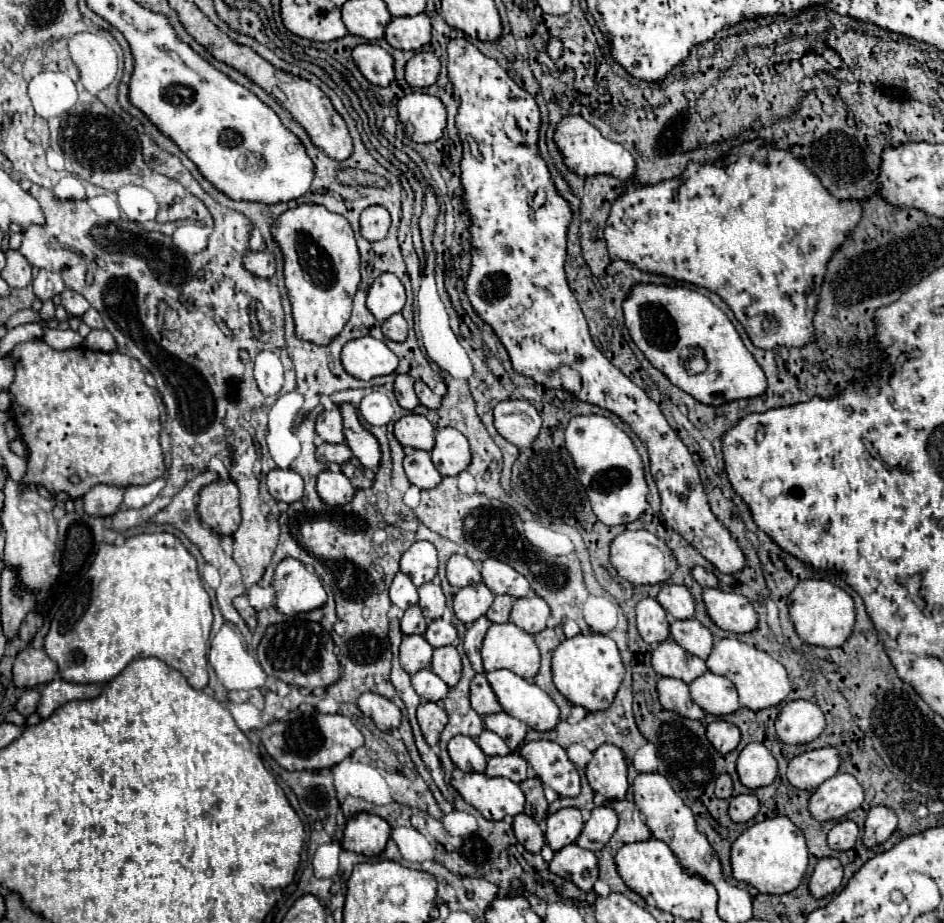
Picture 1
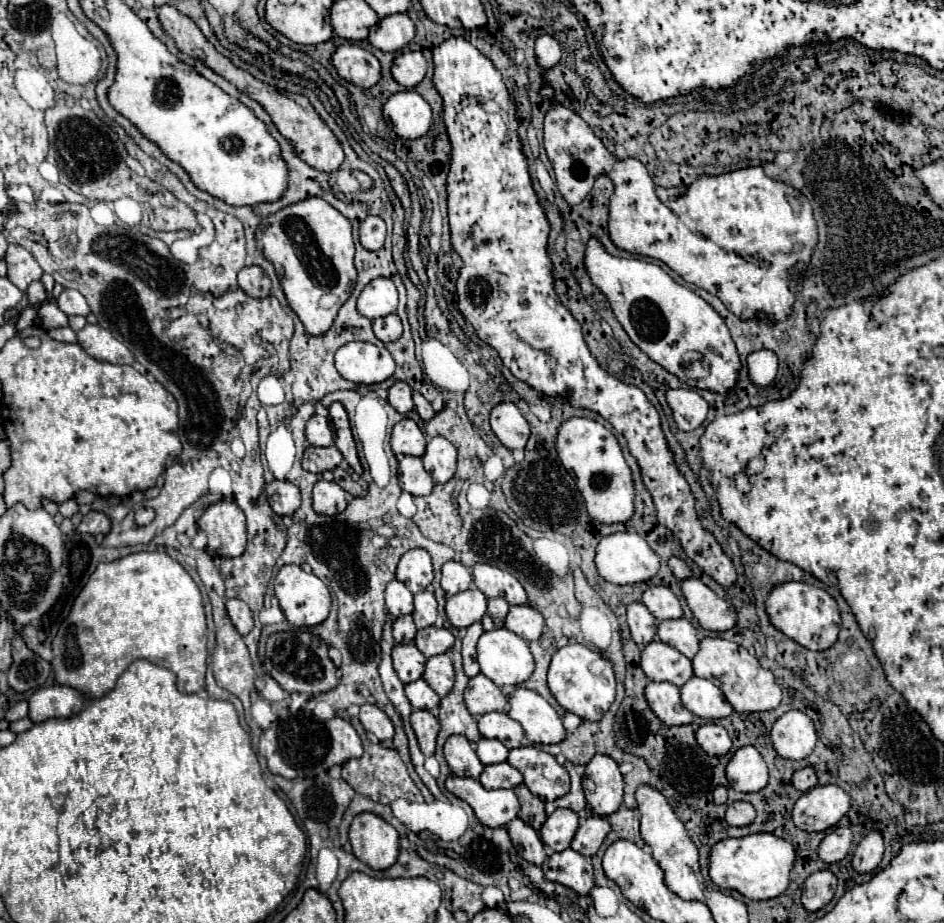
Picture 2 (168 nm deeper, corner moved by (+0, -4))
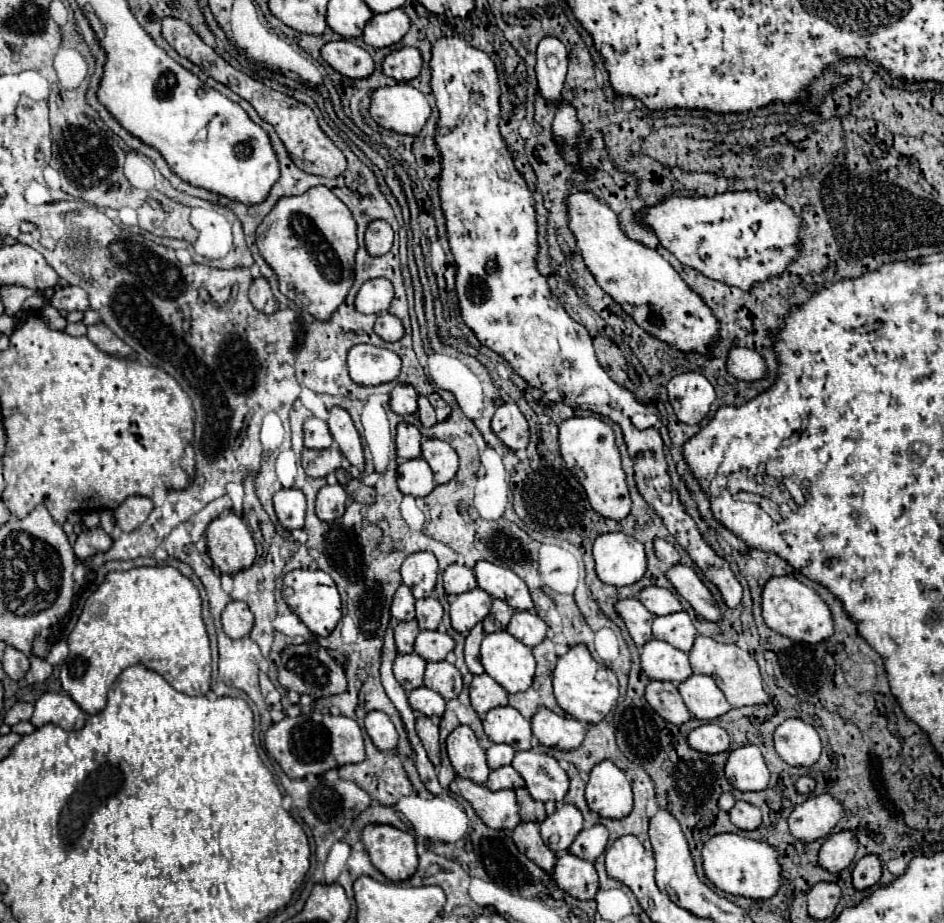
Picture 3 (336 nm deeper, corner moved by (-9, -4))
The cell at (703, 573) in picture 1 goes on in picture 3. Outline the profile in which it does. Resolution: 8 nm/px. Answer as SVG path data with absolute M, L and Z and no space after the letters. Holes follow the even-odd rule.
M654 539L654 553L656 553L656 557L660 559L660 563L664 567L670 567L670 565L674 565L674 563L680 561L680 555L674 549L674 545L666 543L664 539Z

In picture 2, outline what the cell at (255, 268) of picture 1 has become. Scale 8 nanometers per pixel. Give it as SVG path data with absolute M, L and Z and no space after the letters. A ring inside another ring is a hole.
M251 265L239 271L239 285L251 297L267 297L271 289L271 279L259 265Z

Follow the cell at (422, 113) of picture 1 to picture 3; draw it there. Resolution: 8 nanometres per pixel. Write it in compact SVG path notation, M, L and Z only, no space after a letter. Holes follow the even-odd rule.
M396 83L392 87L380 87L372 93L370 115L384 129L416 135L430 117L430 105L412 85Z

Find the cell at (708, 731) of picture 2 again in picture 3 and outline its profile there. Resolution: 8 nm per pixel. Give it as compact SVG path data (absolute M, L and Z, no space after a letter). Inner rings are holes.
M704 723L698 729L688 733L688 745L702 753L714 755L714 753L722 753L730 747L730 737L716 723Z

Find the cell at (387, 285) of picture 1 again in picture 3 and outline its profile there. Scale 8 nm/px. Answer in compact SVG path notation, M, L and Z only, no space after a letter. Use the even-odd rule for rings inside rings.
M382 277L370 279L360 287L360 291L354 299L354 307L356 307L356 311L366 313L366 315L368 313L378 315L390 307L392 299L394 299L394 287L390 285L390 281L386 281Z

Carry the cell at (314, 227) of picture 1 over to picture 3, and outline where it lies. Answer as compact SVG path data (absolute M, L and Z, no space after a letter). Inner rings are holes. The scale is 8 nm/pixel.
M324 185L312 187L296 197L282 197L274 205L274 209L264 217L264 221L256 229L256 245L262 259L272 267L278 275L280 293L284 293L290 301L294 301L300 309L308 311L312 317L320 321L328 321L330 315L344 303L354 273L354 255L358 249L356 241L356 221L350 209Z

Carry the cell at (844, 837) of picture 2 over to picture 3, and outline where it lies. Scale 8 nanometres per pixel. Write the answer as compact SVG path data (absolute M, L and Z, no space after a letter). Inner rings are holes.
M852 831L834 833L820 847L818 863L822 865L822 869L826 869L830 873L840 873L842 869L846 869L852 863L856 849L858 849L858 841Z

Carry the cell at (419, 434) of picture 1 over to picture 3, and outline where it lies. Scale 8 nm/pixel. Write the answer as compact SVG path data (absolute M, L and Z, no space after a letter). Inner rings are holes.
M398 423L396 427L396 455L400 459L420 457L420 431L410 423Z

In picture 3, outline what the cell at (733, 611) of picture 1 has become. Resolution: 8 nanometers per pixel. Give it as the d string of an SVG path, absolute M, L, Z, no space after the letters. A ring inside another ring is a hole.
M684 563L670 565L668 571L666 571L666 579L692 605L692 609L698 615L702 615L708 621L720 619L720 609L714 603L710 591L706 589L706 585L700 581L700 577L690 567L686 567Z

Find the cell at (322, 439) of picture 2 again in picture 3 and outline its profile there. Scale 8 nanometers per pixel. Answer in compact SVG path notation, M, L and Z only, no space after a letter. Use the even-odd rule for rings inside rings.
M310 417L304 421L304 447L306 449L328 449L332 445L332 435L326 421Z

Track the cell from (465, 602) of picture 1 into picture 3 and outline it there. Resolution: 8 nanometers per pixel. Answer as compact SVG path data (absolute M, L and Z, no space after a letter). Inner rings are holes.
M472 589L462 595L456 595L450 603L452 627L458 633L470 631L490 613L490 607L492 607L492 597L482 589Z

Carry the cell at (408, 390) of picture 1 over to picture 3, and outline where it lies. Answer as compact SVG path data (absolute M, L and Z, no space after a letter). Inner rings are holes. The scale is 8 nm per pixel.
M396 385L390 393L390 409L398 415L408 415L408 413L416 413L418 409L418 393L412 385Z

